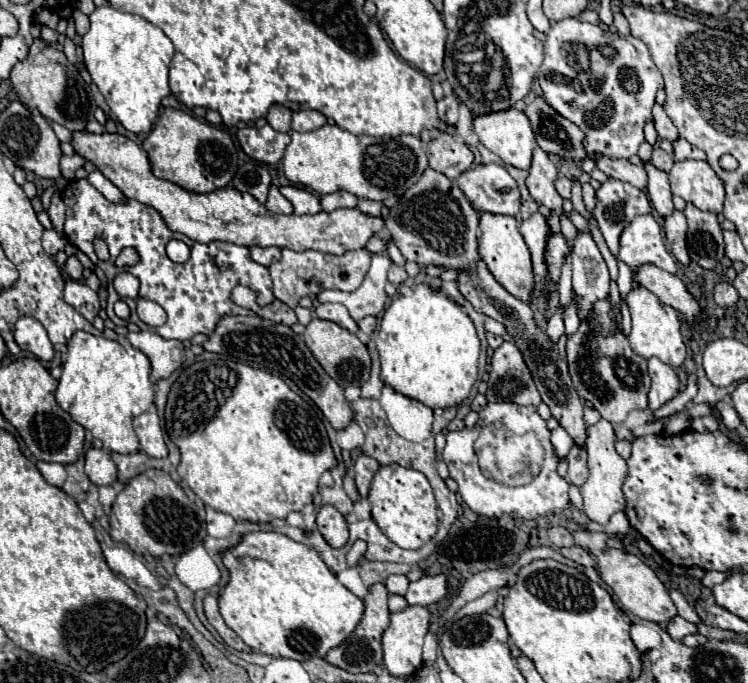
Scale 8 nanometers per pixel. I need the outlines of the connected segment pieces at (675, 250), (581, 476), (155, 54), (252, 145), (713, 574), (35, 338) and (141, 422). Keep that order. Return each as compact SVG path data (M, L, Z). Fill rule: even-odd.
M674 210L670 216L664 218L664 232L666 232L666 240L672 254L682 264L688 264L690 258L686 252L686 218L680 210Z
M572 444L572 450L568 454L568 474L566 474L566 480L570 484L576 484L576 486L582 486L584 480L588 478L588 466L586 466L586 458L588 458L588 452L586 448L580 448L580 444Z
M100 6L90 14L90 28L82 38L86 68L118 122L134 134L150 132L160 102L170 94L168 66L174 56L172 40L142 16Z
M246 126L242 130L238 130L238 140L242 150L260 162L266 164L276 164L282 156L284 156L284 148L288 146L290 136L276 132L272 126L262 126L262 128L252 128Z
M710 570L710 572L706 572L704 574L704 578L702 578L702 584L704 586L708 586L708 588L712 588L714 584L722 584L724 582L724 578L726 576L730 576L732 572L716 572L716 570Z
M22 316L16 322L14 340L22 350L32 352L40 360L52 360L52 356L54 356L54 346L48 338L48 332L36 318Z
M144 412L134 420L134 432L140 438L140 450L152 458L166 458L168 448L162 438L162 426L156 412Z

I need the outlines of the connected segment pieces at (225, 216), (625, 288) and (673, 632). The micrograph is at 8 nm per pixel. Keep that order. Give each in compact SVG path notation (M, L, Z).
M88 130L72 132L72 148L78 156L94 164L116 188L124 192L126 198L138 200L156 208L160 212L164 224L172 228L172 232L186 234L196 242L224 240L242 246L278 246L290 250L320 250L326 254L344 254L348 250L364 248L366 242L384 230L378 216L364 214L358 208L340 208L336 212L318 212L312 216L298 214L274 214L264 204L260 204L254 196L240 192L236 188L220 188L208 194L196 194L184 190L172 182L160 180L152 174L152 164L148 154L130 138L122 134L92 134Z
M618 260L618 268L620 268L618 288L620 288L622 300L626 300L626 294L632 290L632 270L630 270L626 264L620 264L620 260Z
M680 616L674 618L672 624L668 624L668 634L674 638L674 640L682 640L684 636L688 634L696 634L698 632L698 624L692 624Z

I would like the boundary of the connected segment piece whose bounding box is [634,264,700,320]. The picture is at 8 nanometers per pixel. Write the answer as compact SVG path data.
M640 264L640 272L636 272L634 282L648 288L664 304L672 306L674 310L684 314L688 320L694 320L700 312L700 306L688 294L682 280L678 276L670 274L670 272L664 272L660 268L656 268L654 264Z

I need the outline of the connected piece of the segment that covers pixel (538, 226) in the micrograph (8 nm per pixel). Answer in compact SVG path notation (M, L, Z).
M532 214L528 220L520 224L520 234L526 240L530 254L532 254L532 264L534 264L534 274L544 280L548 276L548 268L544 268L544 244L548 244L548 222L542 214Z

